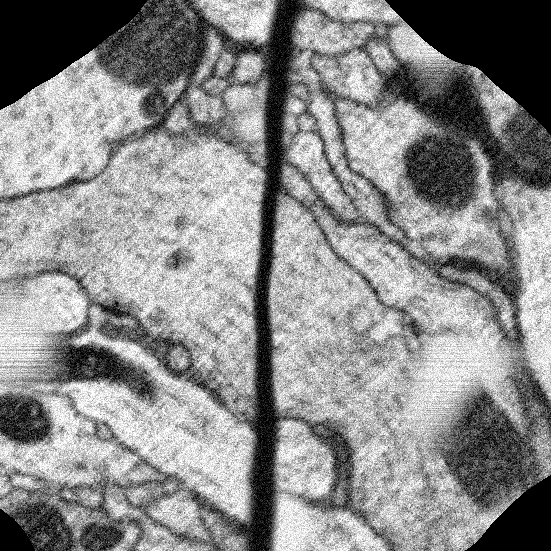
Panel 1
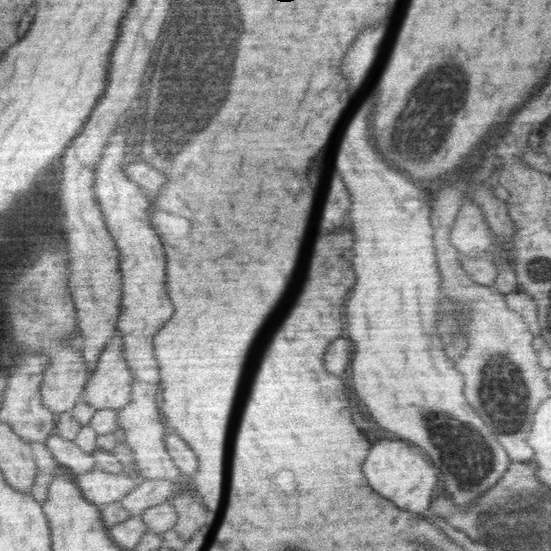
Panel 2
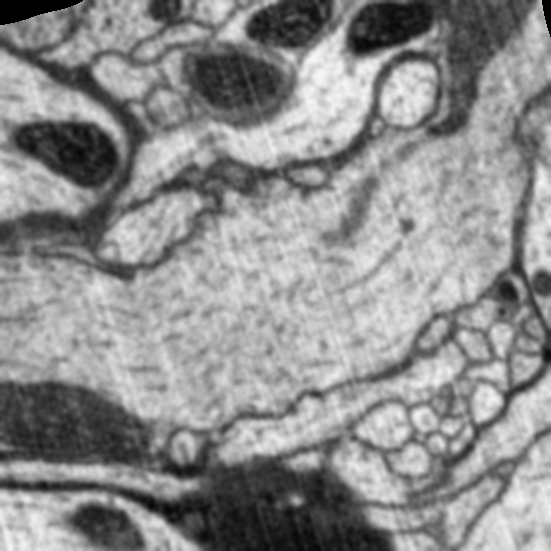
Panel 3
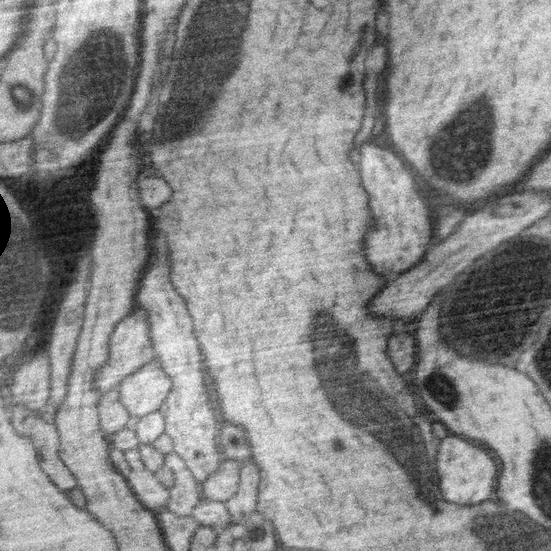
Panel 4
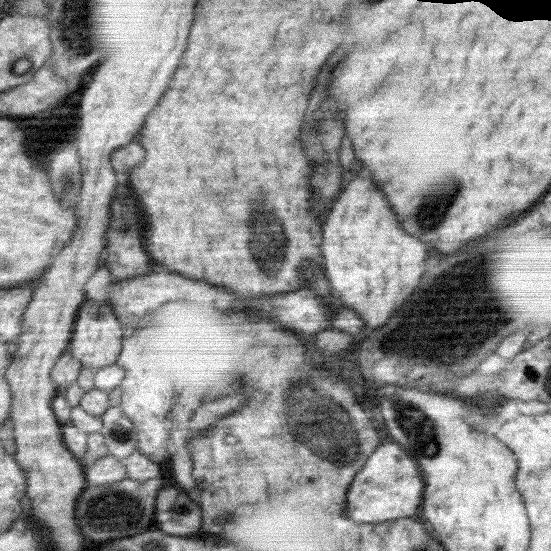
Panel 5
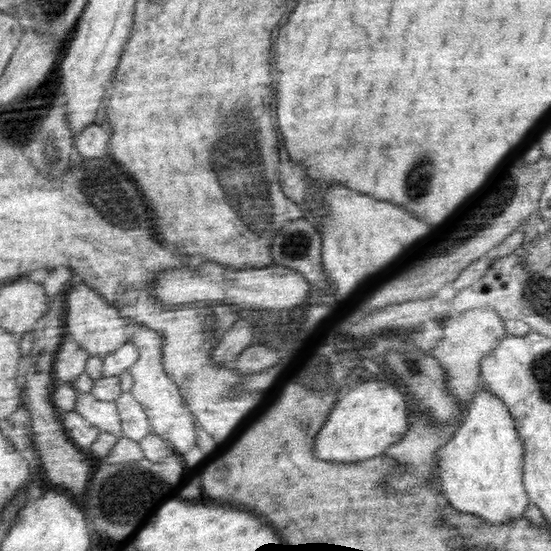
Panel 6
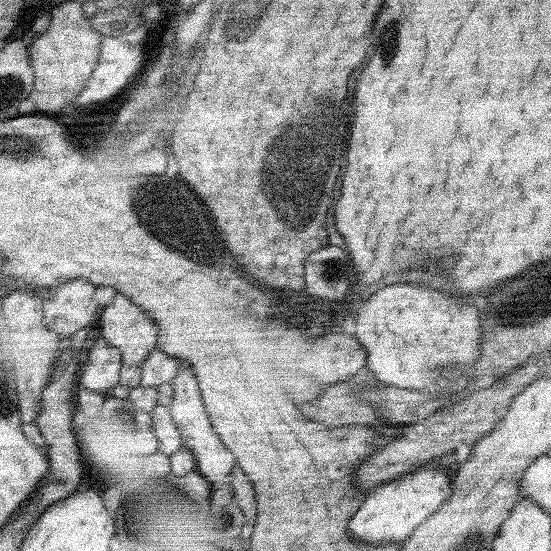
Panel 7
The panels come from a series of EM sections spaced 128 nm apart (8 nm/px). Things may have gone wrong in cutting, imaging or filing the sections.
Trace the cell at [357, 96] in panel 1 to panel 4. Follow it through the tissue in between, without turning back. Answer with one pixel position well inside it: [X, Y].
[132, 345]

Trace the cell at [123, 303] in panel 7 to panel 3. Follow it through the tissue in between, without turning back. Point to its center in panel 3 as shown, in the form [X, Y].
[387, 425]

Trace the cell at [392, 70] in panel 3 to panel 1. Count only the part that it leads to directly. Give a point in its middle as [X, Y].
[52, 303]

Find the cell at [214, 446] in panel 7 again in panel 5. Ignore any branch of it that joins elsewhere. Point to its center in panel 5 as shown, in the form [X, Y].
[145, 392]

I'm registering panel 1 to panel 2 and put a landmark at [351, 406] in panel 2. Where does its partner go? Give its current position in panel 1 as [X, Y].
[134, 319]

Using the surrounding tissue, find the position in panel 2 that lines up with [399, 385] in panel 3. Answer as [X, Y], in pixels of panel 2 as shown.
[141, 405]

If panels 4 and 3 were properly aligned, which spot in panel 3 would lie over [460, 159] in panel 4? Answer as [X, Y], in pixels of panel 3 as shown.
[108, 153]

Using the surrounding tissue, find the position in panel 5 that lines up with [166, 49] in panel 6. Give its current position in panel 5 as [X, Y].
[201, 74]

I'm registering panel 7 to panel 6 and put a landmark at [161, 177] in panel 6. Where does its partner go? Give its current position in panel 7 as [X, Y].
[218, 203]

